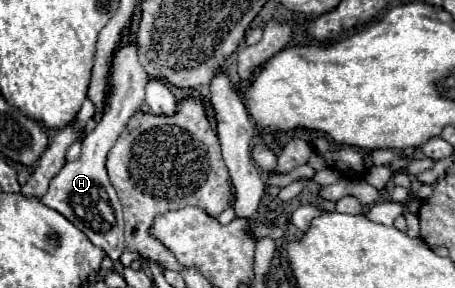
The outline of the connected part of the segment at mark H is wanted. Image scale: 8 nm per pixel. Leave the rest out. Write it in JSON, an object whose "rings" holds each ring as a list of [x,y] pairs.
{"rings":[[[132,38],[130,42],[120,44],[112,54],[106,104],[104,110],[98,114],[96,128],[82,140],[80,158],[64,164],[64,168],[50,180],[48,192],[42,198],[44,204],[58,210],[76,228],[80,228],[94,246],[106,252],[106,256],[112,262],[120,262],[120,254],[124,246],[124,220],[122,220],[122,206],[118,202],[116,190],[106,174],[106,156],[108,150],[116,144],[118,136],[124,132],[128,118],[142,108],[148,80],[150,76],[146,74],[146,70],[138,60],[138,42]]]}

